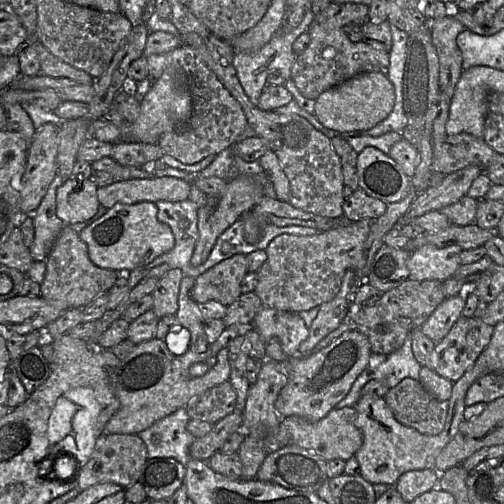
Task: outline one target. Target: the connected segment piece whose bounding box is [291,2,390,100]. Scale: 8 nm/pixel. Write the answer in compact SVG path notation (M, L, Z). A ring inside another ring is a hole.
M331 2L325 10L314 16L308 29L309 44L301 54L295 56L291 71L291 79L303 96L316 100L324 91L360 73L388 73L389 52L364 40L352 42L342 29L347 24L362 26L368 18L369 6L353 2Z

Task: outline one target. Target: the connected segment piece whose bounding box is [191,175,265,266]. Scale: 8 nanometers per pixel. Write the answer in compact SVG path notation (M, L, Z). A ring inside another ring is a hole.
M240 175L227 182L226 189L222 194L208 196L206 203L197 210L199 238L191 257L191 265L198 266L202 264L223 231L238 220L243 213L251 210L264 196L265 193L259 182L249 175Z

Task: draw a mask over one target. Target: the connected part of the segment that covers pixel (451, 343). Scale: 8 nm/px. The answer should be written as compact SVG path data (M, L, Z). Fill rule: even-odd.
M461 316L449 333L435 344L438 375L452 382L459 380L471 368L488 346L494 327L479 316Z

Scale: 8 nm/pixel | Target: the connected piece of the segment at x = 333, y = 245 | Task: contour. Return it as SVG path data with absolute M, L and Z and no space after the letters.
M373 220L356 222L340 221L340 225L321 231L316 235L281 234L276 236L265 249L267 259L257 271L258 283L254 292L263 306L282 311L298 313L308 311L332 300L339 292L345 273L348 270L363 269L364 246Z

